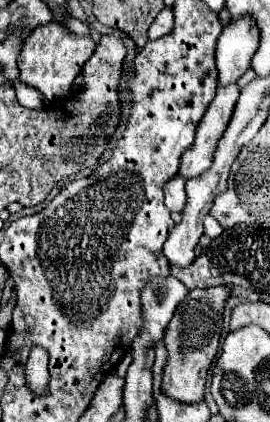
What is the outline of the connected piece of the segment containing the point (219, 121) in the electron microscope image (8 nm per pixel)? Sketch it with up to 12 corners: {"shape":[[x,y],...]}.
{"shape":[[220,85],[196,141],[182,155],[180,175],[198,177],[232,117],[240,85]]}

